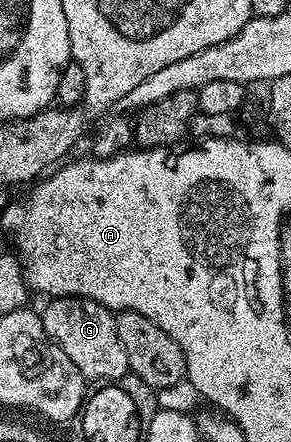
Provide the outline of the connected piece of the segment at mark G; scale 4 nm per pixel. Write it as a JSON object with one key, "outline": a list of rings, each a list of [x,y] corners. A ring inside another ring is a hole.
{"outline":[[[50,298],[47,303],[40,310],[44,332],[62,349],[64,356],[80,368],[83,378],[95,378],[98,384],[114,384],[130,374],[128,355],[116,332],[115,311],[87,298]]]}

